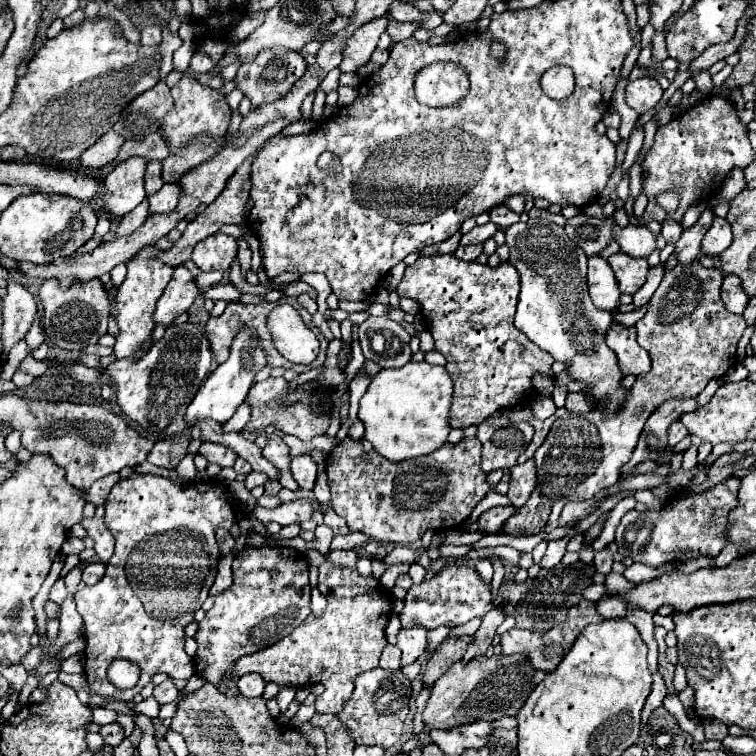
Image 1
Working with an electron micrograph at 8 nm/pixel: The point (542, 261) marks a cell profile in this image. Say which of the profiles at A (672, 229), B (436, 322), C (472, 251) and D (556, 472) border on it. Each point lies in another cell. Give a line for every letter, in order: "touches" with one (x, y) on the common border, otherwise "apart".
A: apart
B: touches (515, 313)
C: apart
D: touches (617, 413)

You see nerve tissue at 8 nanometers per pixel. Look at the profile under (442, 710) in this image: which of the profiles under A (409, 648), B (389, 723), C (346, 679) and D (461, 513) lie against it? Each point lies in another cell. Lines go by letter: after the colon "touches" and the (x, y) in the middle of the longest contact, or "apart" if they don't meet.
A: apart
B: apart
C: apart
D: apart

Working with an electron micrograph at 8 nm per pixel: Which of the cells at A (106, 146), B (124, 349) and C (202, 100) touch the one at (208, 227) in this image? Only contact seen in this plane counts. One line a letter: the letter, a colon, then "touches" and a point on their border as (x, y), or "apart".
A: apart
B: touches (165, 262)
C: apart

